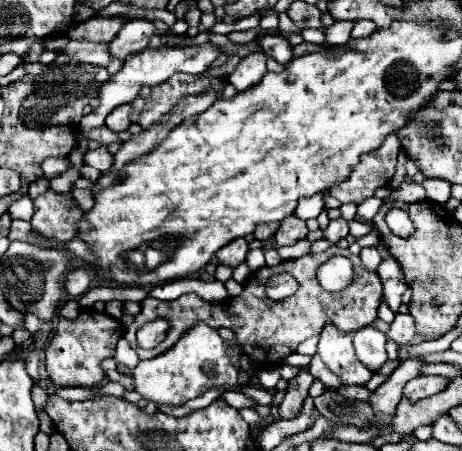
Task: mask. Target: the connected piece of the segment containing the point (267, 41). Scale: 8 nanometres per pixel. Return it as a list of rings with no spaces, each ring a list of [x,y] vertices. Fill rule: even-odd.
[[[273,34],[273,36],[263,36],[259,38],[259,44],[263,48],[263,52],[271,58],[275,58],[279,64],[287,64],[293,58],[293,50],[287,38]]]

